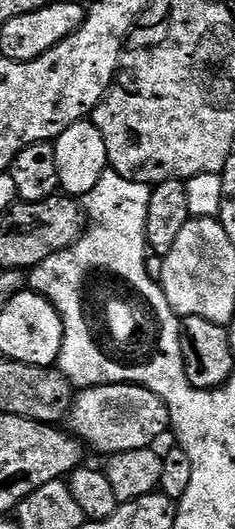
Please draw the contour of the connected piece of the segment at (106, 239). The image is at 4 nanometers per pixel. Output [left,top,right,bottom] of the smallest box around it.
[27,168,184,394]

